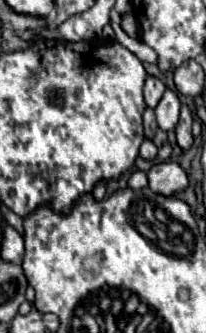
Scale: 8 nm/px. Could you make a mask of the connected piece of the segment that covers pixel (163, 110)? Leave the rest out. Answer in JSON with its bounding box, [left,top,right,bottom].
[156,89,180,131]

